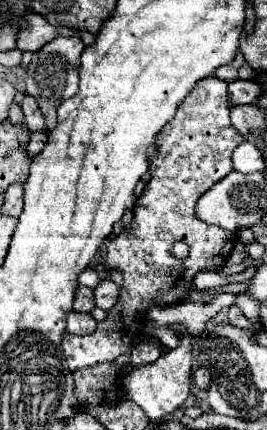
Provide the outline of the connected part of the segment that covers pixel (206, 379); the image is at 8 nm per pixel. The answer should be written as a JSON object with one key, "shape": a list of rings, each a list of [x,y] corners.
{"shape":[[[200,367],[200,369],[192,375],[192,383],[194,383],[194,387],[198,387],[198,389],[208,389],[208,385],[210,385],[210,371],[204,369],[204,367]]]}

